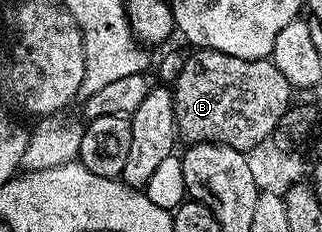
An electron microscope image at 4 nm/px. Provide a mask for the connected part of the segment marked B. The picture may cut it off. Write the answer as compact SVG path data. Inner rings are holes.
M201 48L190 53L185 55L183 68L172 82L178 138L184 140L183 143L215 142L245 152L275 133L277 122L287 117L292 88L274 61L270 58L240 60L240 56Z

